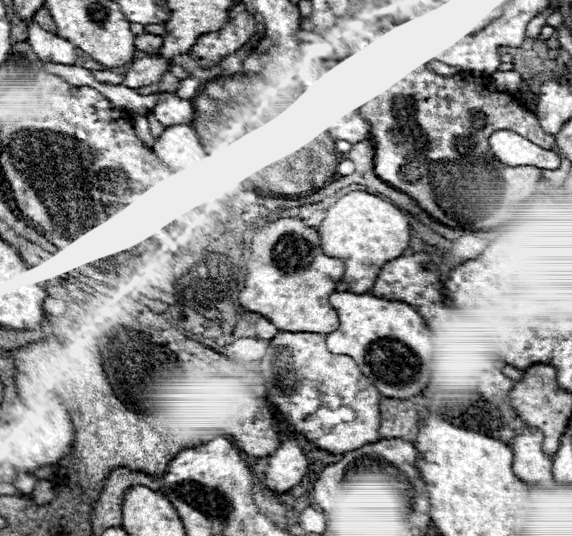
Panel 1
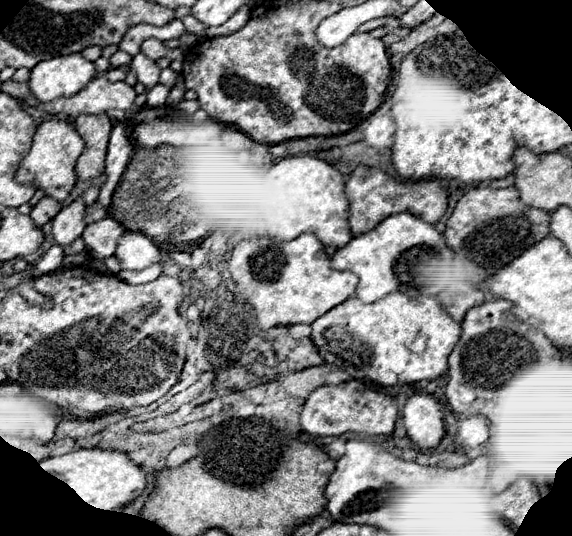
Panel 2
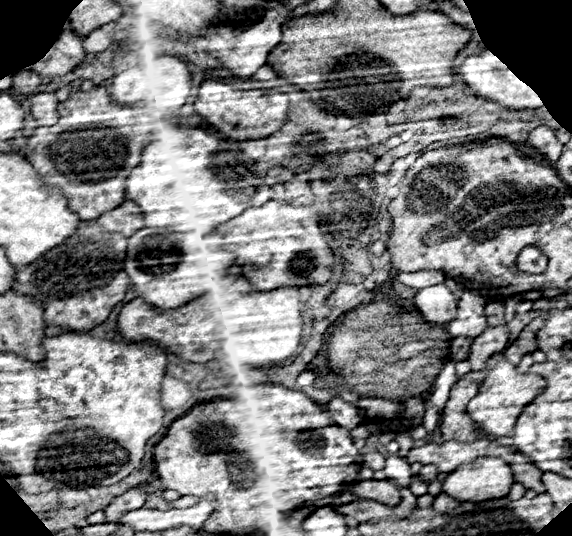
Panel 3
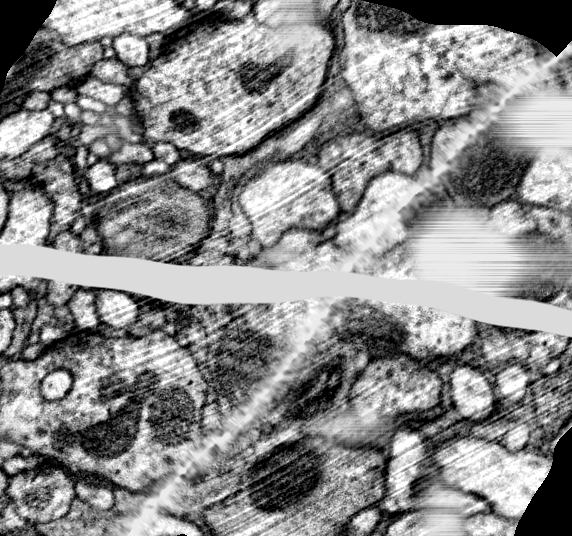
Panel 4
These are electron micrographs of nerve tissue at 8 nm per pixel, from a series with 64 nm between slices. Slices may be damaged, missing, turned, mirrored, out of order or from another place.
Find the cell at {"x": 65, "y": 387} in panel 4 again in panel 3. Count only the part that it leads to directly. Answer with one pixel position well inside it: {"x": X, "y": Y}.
{"x": 531, "y": 260}

